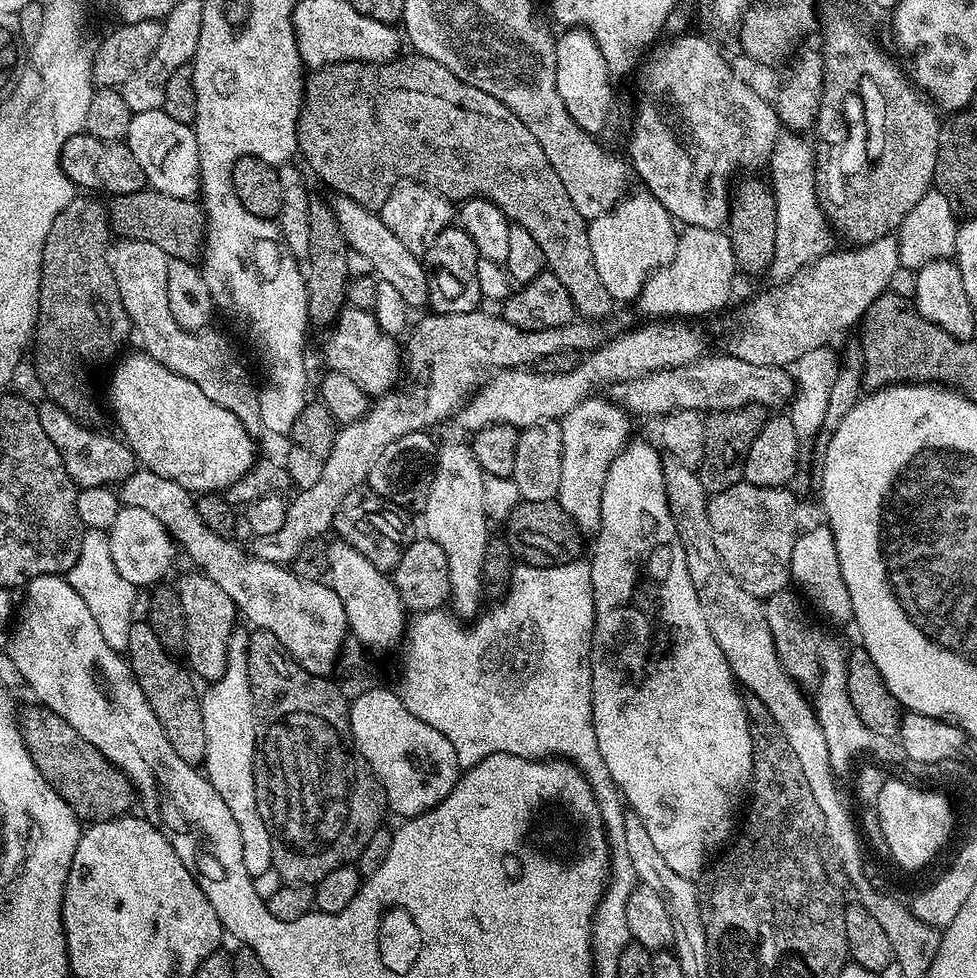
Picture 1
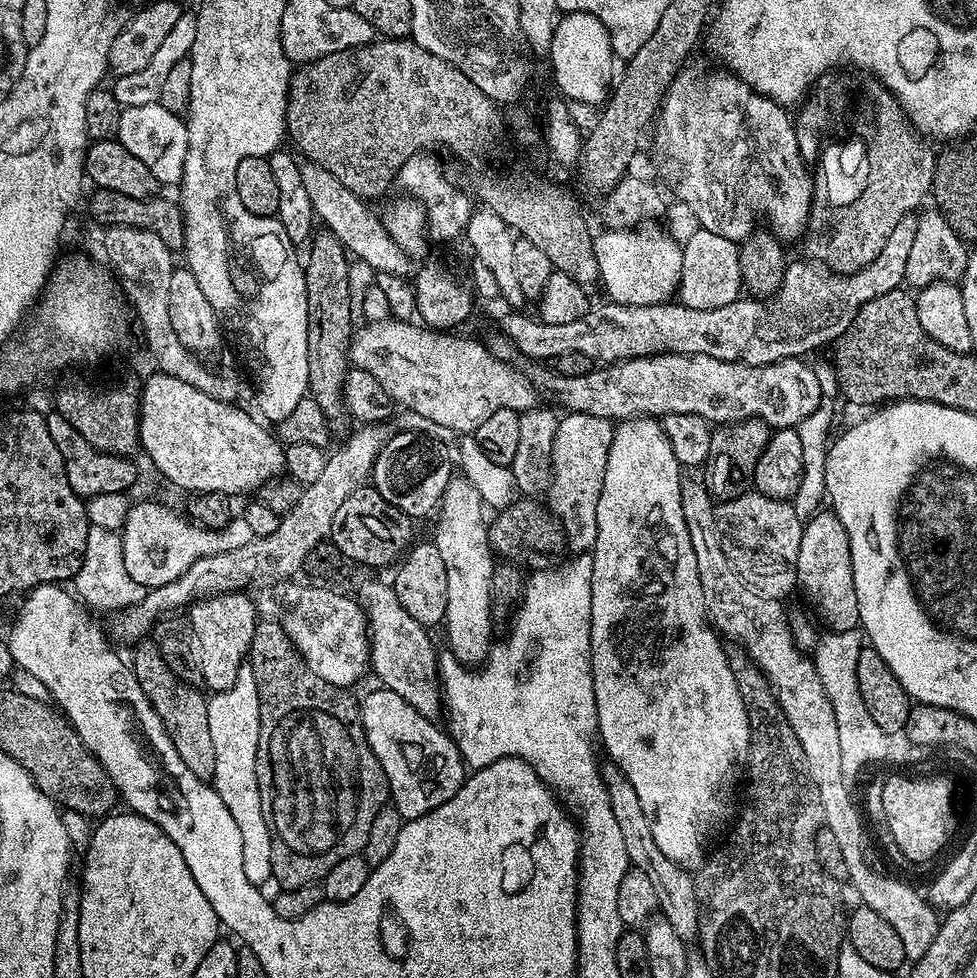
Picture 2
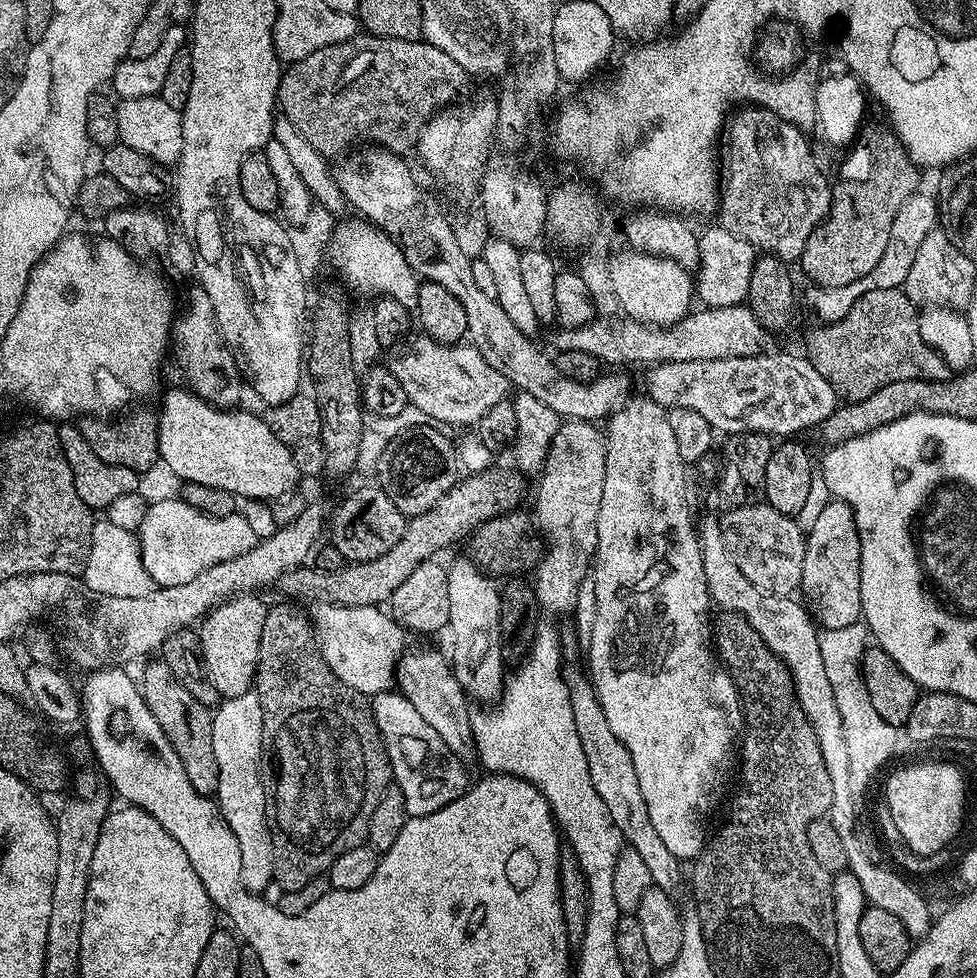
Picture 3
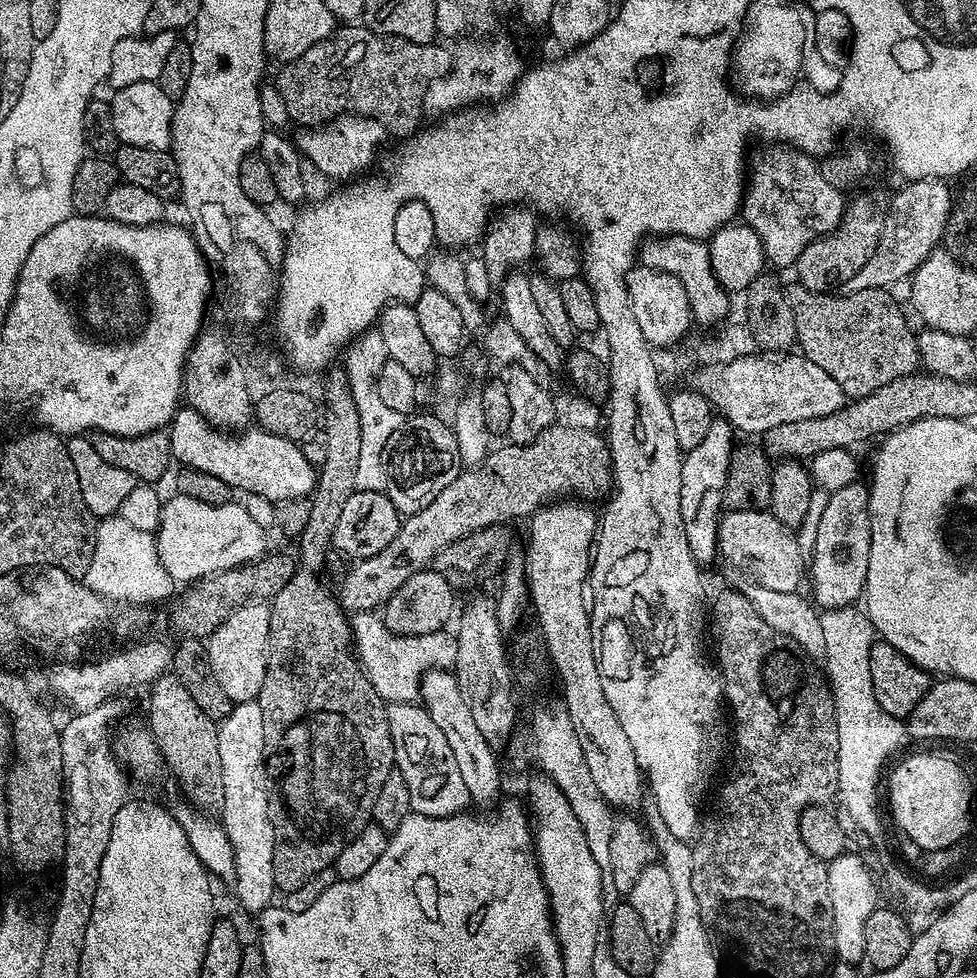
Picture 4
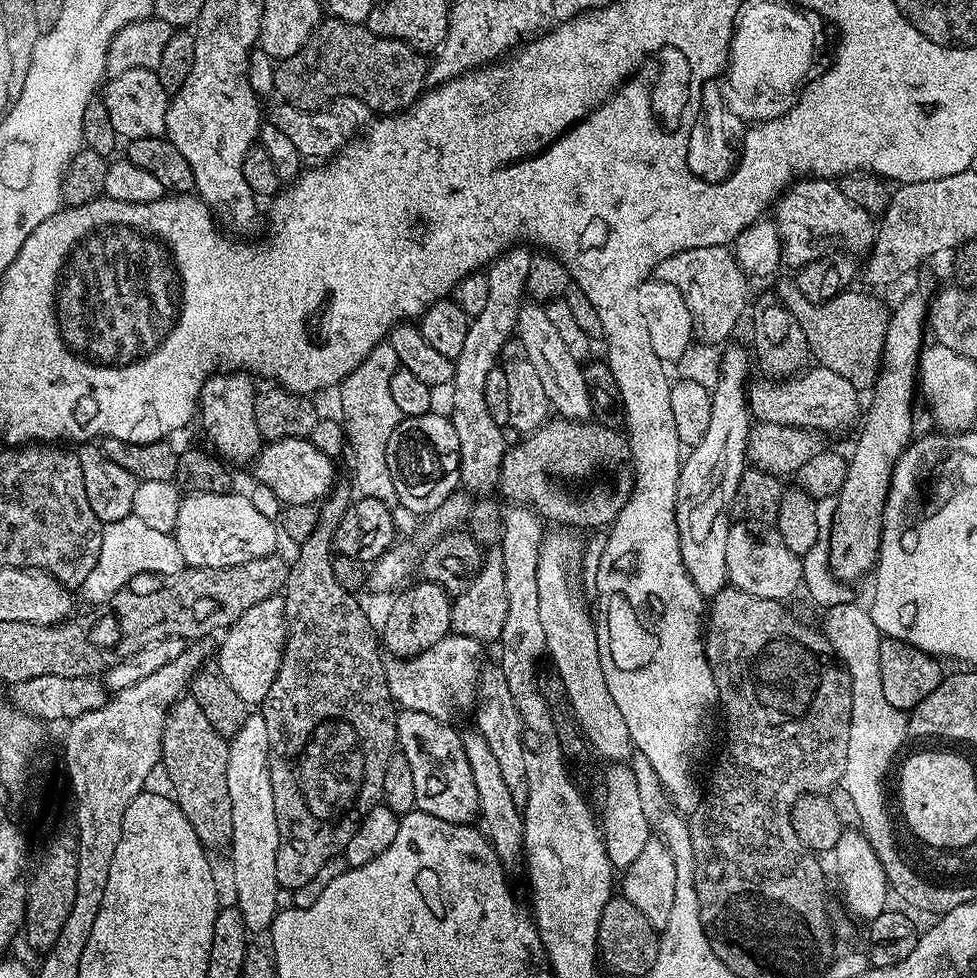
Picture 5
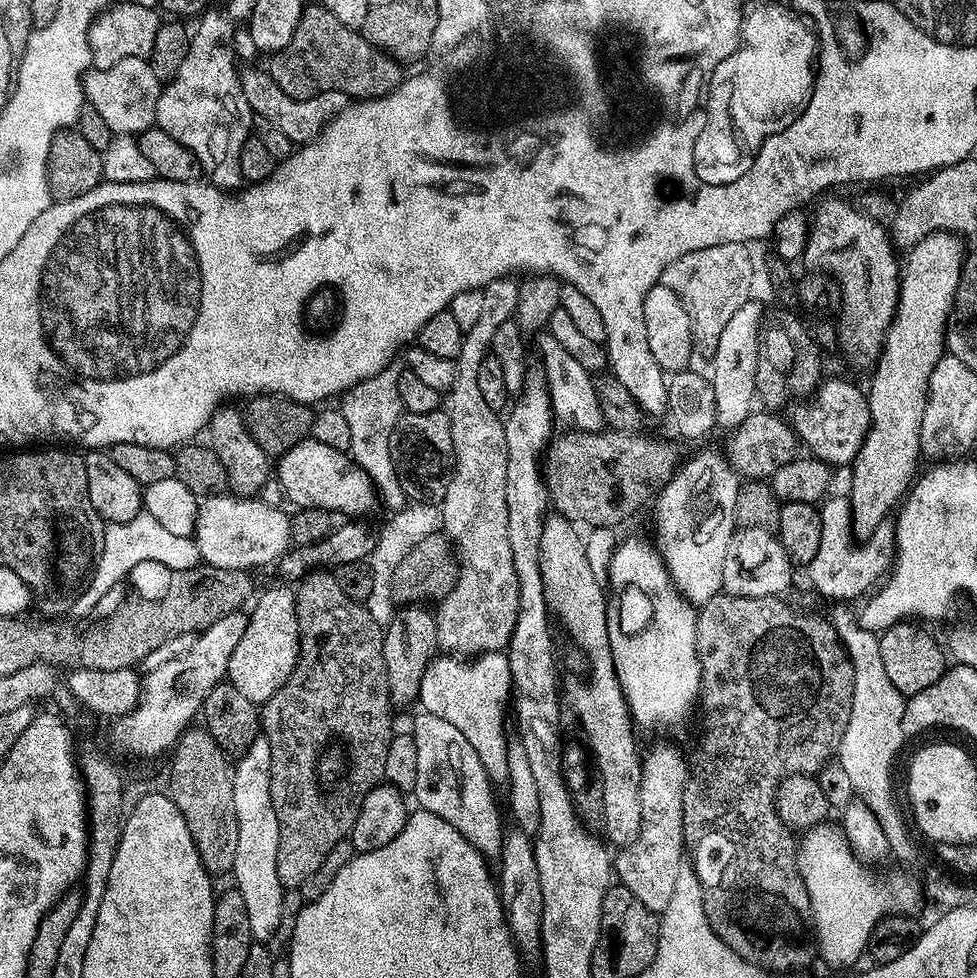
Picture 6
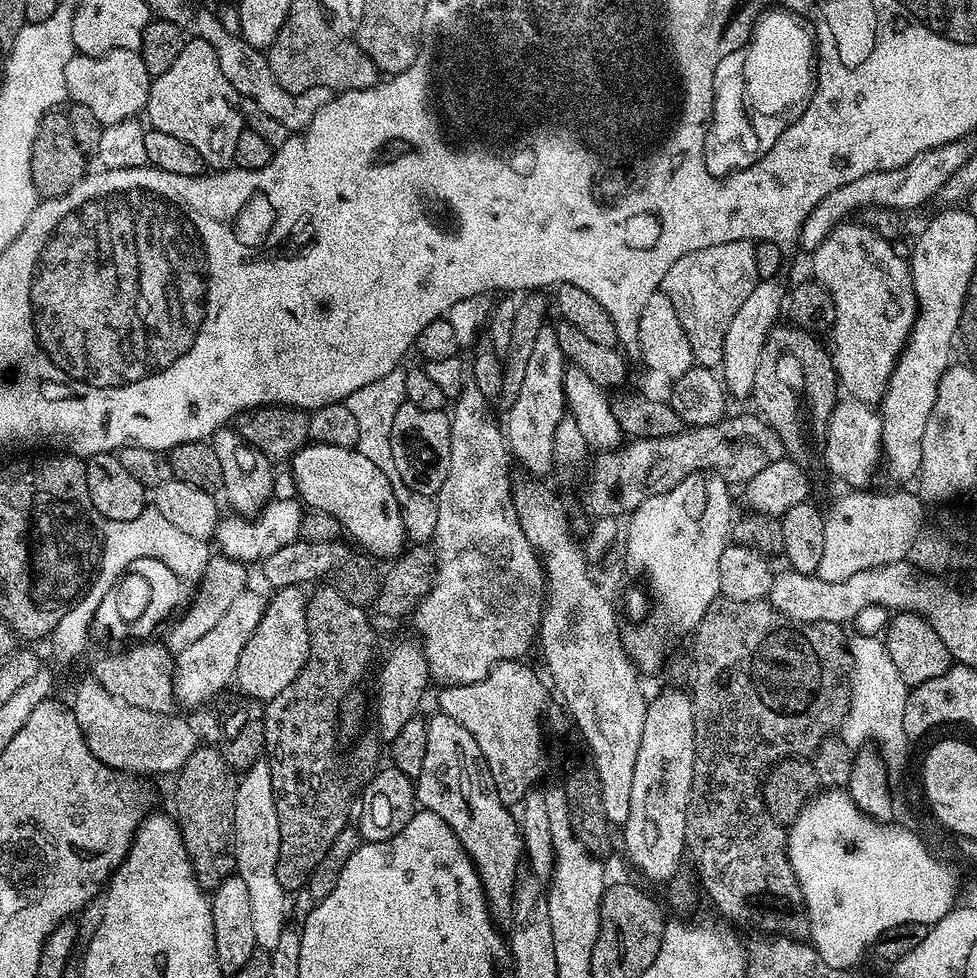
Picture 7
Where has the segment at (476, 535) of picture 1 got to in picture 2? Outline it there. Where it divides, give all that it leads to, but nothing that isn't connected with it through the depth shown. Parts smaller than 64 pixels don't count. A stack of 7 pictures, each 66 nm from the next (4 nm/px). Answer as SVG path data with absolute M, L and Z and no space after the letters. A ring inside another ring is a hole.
M463 474L453 475L438 505L440 521L436 524L434 542L446 566L446 614L442 628L448 631L451 651L464 662L479 661L494 643L494 553L488 541L489 525L486 520L484 524L484 512L485 505L480 503L475 486Z

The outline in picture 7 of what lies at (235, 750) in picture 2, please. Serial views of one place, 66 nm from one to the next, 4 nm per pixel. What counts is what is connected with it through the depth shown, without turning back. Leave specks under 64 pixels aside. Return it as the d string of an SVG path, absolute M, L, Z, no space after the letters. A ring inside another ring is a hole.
M260 759L239 777L238 794L234 798L234 830L236 831L236 872L246 882L250 893L250 930L254 930L257 949L270 953L286 929L284 899L286 893L278 882L278 810L274 806L274 786L267 759Z

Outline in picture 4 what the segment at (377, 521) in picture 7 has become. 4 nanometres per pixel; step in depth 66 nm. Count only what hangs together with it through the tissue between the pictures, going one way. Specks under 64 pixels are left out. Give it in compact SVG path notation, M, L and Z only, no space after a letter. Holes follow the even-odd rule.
M187 406L177 407L175 416L172 417L170 427L167 429L172 447L172 459L179 462L184 468L193 468L206 474L214 474L214 478L222 478L234 490L250 490L250 494L262 494L262 498L273 502L281 500L299 500L311 497L316 489L317 469L306 458L303 447L295 440L278 438L278 434L265 432L259 426L249 427L239 434L229 434L227 431L216 428L202 414Z

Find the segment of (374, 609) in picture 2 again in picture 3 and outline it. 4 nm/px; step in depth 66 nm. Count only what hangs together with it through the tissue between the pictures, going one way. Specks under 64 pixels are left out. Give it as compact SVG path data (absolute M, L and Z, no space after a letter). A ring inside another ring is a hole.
M436 650L409 651L397 661L394 682L397 691L414 706L418 714L437 731L450 752L461 763L468 764L475 759L473 746L473 730L471 709L468 708L468 698L461 689L461 684L453 674L451 663L444 655Z

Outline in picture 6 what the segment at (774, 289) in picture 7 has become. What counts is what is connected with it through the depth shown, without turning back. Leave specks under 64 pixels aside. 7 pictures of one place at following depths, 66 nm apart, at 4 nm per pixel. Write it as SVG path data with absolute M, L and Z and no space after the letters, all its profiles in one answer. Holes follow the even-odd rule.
M755 300L743 303L726 322L718 346L711 357L710 379L714 390L716 423L725 430L737 428L754 410L758 366L758 346L763 323L764 309ZM753 402L753 404L752 404Z

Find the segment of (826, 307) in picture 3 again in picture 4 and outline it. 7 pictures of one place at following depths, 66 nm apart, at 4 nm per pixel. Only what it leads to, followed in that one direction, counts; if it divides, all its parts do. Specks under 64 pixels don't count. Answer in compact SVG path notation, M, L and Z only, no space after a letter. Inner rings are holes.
M913 180L903 186L893 200L887 201L882 234L874 254L870 254L870 262L862 266L859 287L887 289L899 280L907 281L944 239L947 220L954 207L954 192L947 188L949 185L943 180Z

